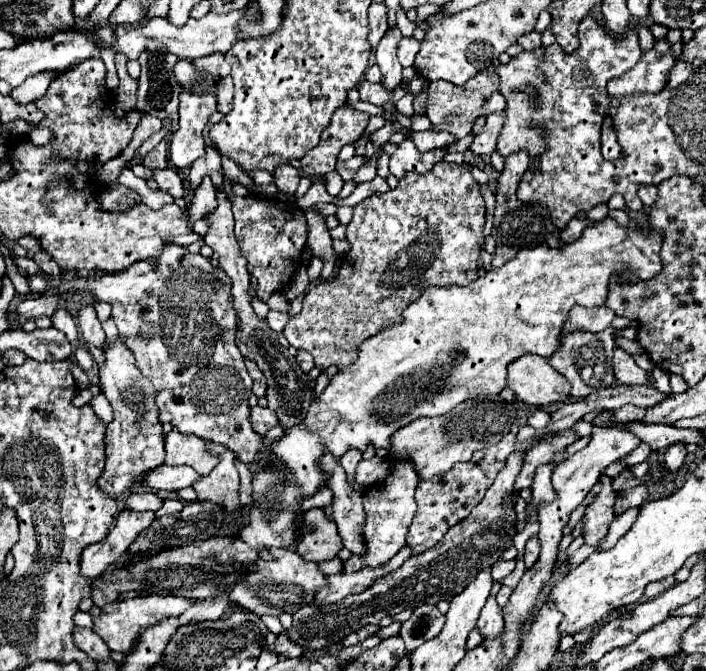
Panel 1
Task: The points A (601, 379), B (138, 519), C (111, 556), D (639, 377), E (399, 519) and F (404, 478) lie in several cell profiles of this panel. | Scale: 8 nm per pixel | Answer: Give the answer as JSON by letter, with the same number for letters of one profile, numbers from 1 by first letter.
{"A":1,"B":2,"C":2,"D":3,"E":4,"F":4}

